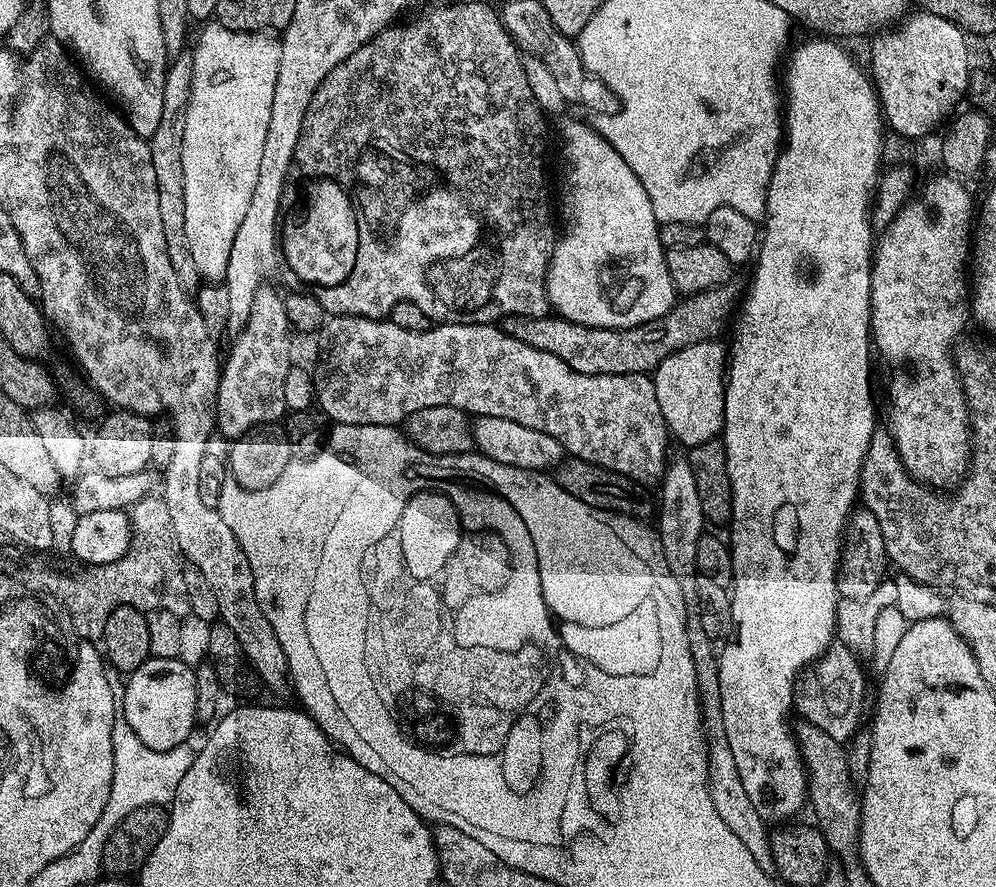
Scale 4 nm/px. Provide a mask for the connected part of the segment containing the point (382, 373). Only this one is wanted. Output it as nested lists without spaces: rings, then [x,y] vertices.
[[[334,316],[325,319],[323,328],[318,333],[320,339],[320,361],[314,367],[314,400],[319,411],[336,424],[391,424],[400,426],[418,410],[426,410],[430,406],[454,406],[467,412],[469,417],[493,416],[494,418],[510,418],[510,422],[522,422],[522,426],[530,426],[530,430],[542,430],[542,434],[550,434],[557,440],[569,457],[585,460],[591,464],[602,466],[606,470],[614,470],[626,478],[635,480],[645,486],[659,485],[664,479],[664,469],[668,467],[670,453],[668,440],[670,433],[662,418],[662,410],[658,406],[656,381],[648,374],[578,374],[578,370],[570,370],[562,358],[554,358],[554,354],[546,354],[546,350],[534,350],[534,346],[526,346],[518,338],[508,336],[496,324],[436,324],[424,332],[402,330],[402,326],[394,326],[390,318],[371,320],[365,316]]]

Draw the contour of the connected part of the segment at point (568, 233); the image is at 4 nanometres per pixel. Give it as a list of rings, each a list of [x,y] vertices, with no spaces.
[[[572,120],[564,128],[564,177],[560,180],[560,208],[558,204],[558,216],[564,219],[562,224],[562,235],[557,239],[552,248],[552,257],[548,263],[548,280],[546,290],[548,291],[548,302],[551,311],[564,320],[578,322],[582,326],[594,326],[595,328],[633,328],[639,324],[645,324],[651,320],[662,318],[678,303],[678,293],[674,282],[670,278],[670,270],[666,266],[664,247],[660,241],[660,224],[654,214],[654,206],[650,202],[650,194],[646,194],[646,186],[626,166],[622,154],[618,154],[610,142],[600,135],[595,127],[583,124],[580,120]]]

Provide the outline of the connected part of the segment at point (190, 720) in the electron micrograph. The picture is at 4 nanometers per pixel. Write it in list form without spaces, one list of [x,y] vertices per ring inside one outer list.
[[[150,658],[127,677],[122,714],[134,734],[154,750],[170,750],[185,743],[196,719],[196,673],[179,658]]]

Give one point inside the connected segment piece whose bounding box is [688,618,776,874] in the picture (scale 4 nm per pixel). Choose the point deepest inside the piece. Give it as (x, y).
(726, 791)

